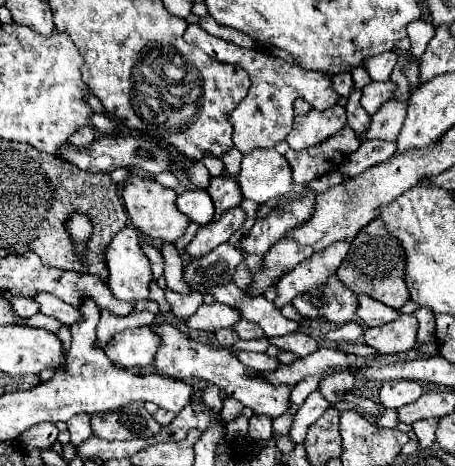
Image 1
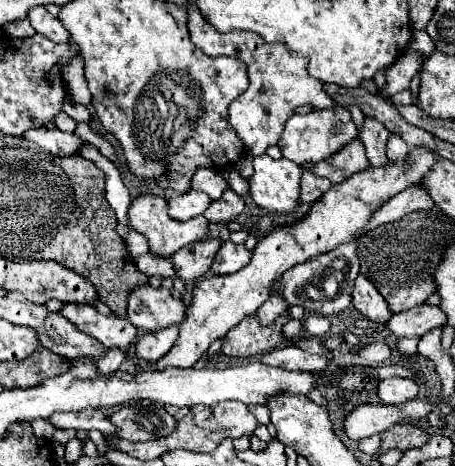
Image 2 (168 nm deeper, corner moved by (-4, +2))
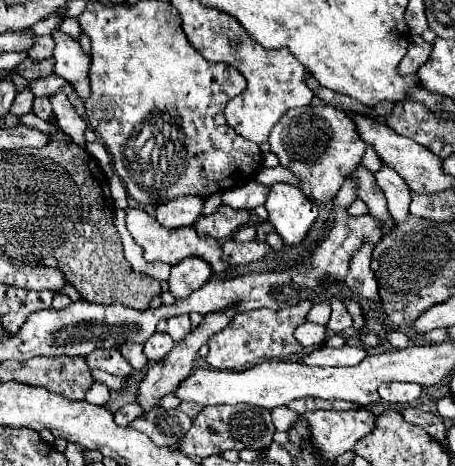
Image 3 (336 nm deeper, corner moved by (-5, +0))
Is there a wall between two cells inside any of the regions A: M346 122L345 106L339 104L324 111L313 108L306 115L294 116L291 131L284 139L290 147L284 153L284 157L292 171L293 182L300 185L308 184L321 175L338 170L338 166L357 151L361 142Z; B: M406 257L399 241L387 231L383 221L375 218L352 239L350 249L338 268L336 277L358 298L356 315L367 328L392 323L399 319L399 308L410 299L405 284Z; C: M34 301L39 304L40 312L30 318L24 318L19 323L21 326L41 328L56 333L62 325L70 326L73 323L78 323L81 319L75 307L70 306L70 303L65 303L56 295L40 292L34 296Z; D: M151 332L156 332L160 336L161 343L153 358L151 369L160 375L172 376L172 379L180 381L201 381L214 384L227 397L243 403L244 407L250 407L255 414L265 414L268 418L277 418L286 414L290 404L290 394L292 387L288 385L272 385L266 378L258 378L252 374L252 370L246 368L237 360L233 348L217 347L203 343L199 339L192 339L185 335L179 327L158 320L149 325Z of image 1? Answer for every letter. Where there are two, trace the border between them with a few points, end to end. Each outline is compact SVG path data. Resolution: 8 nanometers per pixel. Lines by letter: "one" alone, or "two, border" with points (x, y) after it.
A: two, border (345, 123), (337, 132), (324, 141), (304, 149), (290, 148)
B: two, border (358, 298), (365, 294), (397, 309)
C: two, border (40, 312), (54, 316), (63, 324)
D: one

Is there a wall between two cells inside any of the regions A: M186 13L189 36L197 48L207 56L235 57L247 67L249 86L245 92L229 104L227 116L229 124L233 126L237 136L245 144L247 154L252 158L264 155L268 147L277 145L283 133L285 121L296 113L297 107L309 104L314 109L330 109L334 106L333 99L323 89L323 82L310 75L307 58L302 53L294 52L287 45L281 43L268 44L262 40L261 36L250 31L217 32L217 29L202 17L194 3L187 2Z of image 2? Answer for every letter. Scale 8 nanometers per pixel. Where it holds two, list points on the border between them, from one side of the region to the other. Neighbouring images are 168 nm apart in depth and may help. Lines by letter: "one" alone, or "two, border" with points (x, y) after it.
A: one

